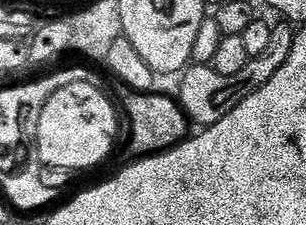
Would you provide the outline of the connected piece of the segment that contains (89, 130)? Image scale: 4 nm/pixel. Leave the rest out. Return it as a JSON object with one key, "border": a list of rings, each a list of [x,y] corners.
{"border":[[[72,82],[66,86],[61,85],[59,92],[55,92],[50,98],[45,99],[45,105],[41,107],[41,115],[39,116],[39,124],[37,125],[37,155],[41,158],[42,167],[53,170],[89,170],[92,166],[97,166],[109,153],[113,150],[113,141],[117,138],[117,118],[119,122],[119,110],[115,105],[114,99],[109,98],[100,90],[100,85],[91,82]]]}

